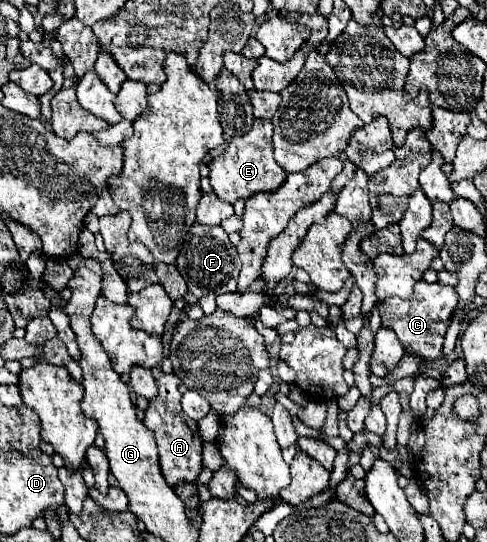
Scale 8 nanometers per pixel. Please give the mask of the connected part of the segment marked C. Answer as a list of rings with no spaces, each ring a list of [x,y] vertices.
[[[417,281],[415,291],[411,299],[399,299],[399,297],[389,297],[381,301],[379,313],[383,319],[385,327],[391,327],[397,333],[397,339],[407,351],[413,351],[421,355],[423,359],[437,359],[443,349],[443,337],[447,333],[447,327],[451,323],[451,313],[457,307],[457,293],[453,287],[445,287],[439,283],[425,283]]]

